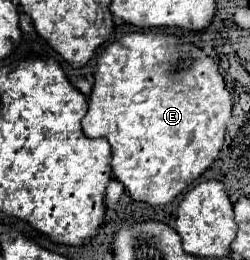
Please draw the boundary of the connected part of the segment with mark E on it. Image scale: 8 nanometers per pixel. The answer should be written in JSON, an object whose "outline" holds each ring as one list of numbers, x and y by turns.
{"outline":[[160,30,132,32,102,48,98,72,94,76,88,112,82,120,84,134,106,138,112,146,112,174,124,184,136,202,150,206,172,204,196,178,200,178,218,158,224,146,224,132,230,118,232,102,224,78,210,56,174,34]]}

